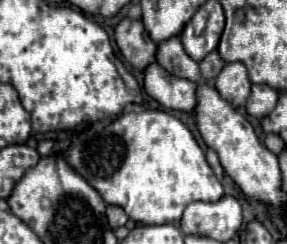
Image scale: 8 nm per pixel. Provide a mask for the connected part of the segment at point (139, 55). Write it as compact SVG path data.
M125 18L115 28L115 40L123 58L139 72L145 72L149 64L155 62L157 44L149 38L141 20Z

